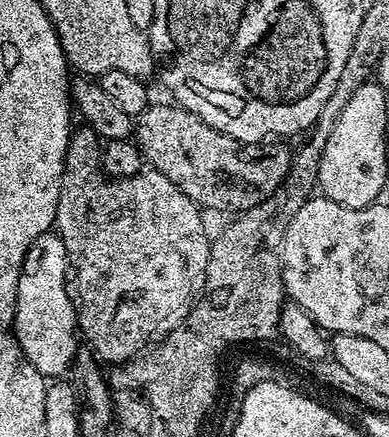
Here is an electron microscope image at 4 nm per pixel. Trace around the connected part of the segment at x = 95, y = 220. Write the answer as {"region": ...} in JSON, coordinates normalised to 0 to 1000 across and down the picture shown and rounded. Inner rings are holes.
{"region":[[[195,348],[175,355],[167,375],[167,400],[157,405],[157,437],[152,439],[152,467],[147,469],[147,503],[141,533],[162,549],[162,568],[172,593],[175,616],[183,620],[183,673],[193,684],[198,712],[198,741],[231,794],[244,803],[247,817],[270,833],[308,833],[329,822],[350,819],[375,796],[429,771],[442,755],[460,751],[460,741],[491,714],[501,684],[514,675],[517,652],[527,648],[532,622],[532,595],[537,593],[540,538],[527,538],[527,508],[517,501],[519,474],[476,446],[460,428],[440,421],[429,403],[406,398],[401,389],[383,384],[344,407],[303,407],[298,412],[257,412],[229,426],[229,398],[208,389],[208,362]]]}

